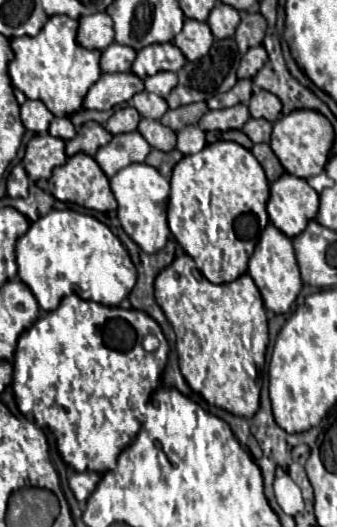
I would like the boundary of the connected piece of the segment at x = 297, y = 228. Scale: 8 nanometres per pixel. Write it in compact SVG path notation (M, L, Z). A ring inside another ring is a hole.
M284 173L270 185L268 215L284 235L296 237L318 213L318 193L306 179Z

